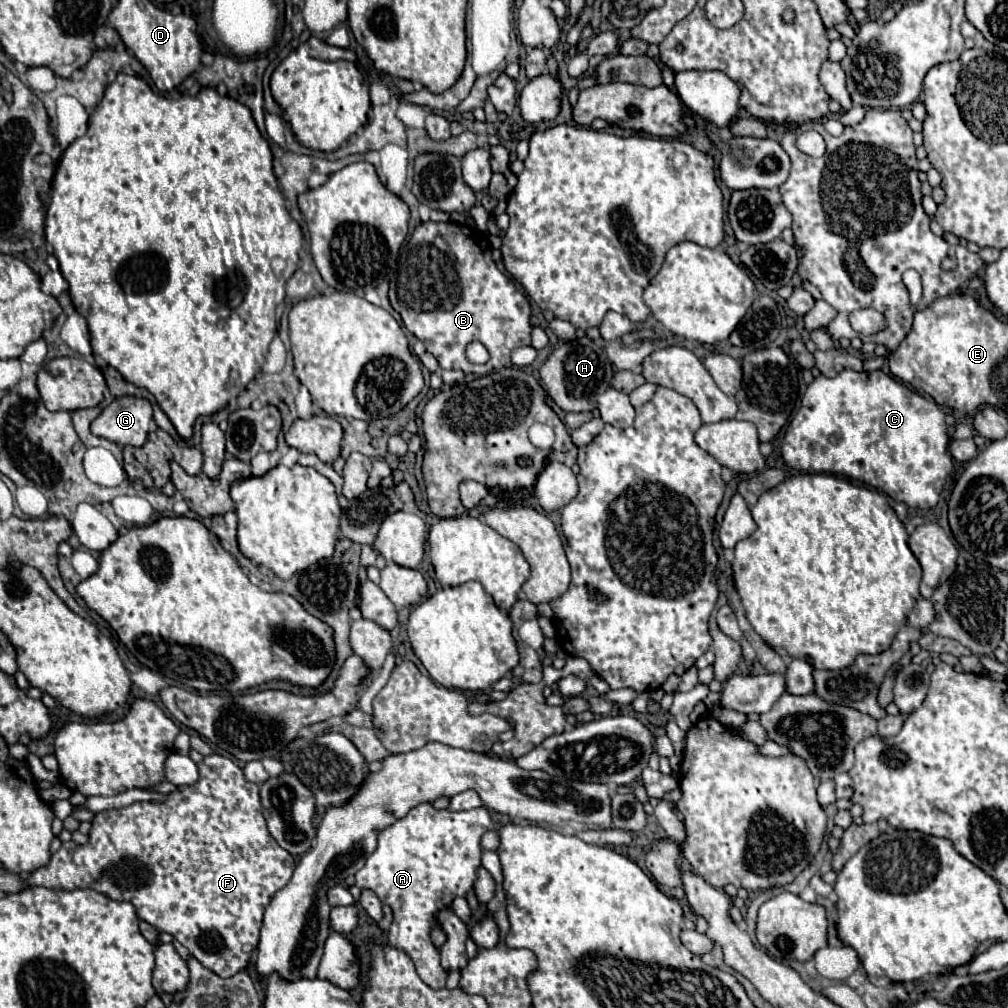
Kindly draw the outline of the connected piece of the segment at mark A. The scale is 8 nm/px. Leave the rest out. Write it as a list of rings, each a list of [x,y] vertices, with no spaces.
[[[422,802],[378,834],[376,850],[368,856],[364,868],[356,872],[356,886],[376,892],[392,910],[388,944],[412,958],[418,976],[430,988],[444,988],[448,978],[440,964],[440,952],[430,938],[432,928],[440,926],[438,914],[452,910],[456,896],[466,896],[474,890],[482,856],[480,840],[484,832],[494,828],[484,806],[454,812],[436,810],[430,802]]]

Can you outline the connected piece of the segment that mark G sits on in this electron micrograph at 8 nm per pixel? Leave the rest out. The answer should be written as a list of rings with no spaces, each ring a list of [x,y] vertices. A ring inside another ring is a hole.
[[[116,398],[92,422],[92,434],[106,438],[118,446],[142,446],[148,438],[152,422],[152,406],[146,398]]]

